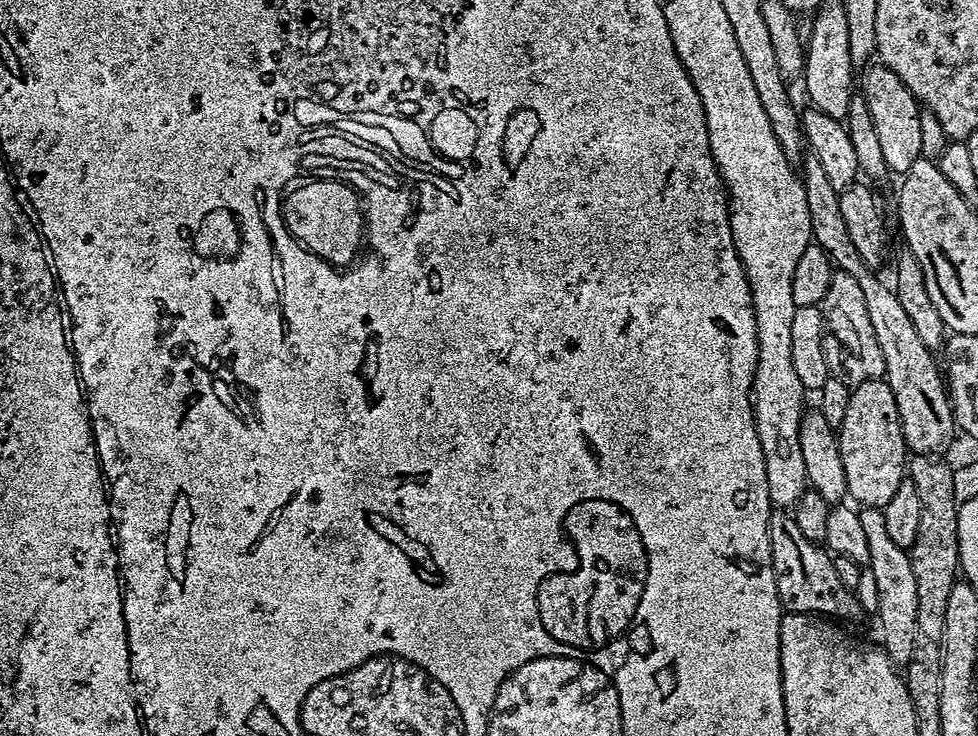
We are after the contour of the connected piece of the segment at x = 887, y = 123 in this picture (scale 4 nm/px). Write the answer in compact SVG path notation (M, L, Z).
M883 66L875 67L869 67L863 73L862 95L870 110L870 118L874 118L874 131L878 134L878 143L882 146L889 173L907 174L910 166L914 166L914 162L922 156L922 133L919 126L922 108L914 93L905 86L902 78L898 78L898 74Z

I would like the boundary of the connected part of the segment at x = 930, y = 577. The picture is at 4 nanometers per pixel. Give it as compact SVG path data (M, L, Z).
M913 455L907 465L907 475L918 490L922 502L922 515L918 518L918 538L914 538L910 555L914 566L914 583L918 590L918 617L920 636L914 638L916 656L910 654L907 666L912 670L910 702L916 696L936 696L936 716L942 718L942 658L944 652L936 652L936 640L940 640L940 624L946 626L946 602L950 602L950 590L958 583L960 555L958 554L958 502L954 498L953 469L936 456Z

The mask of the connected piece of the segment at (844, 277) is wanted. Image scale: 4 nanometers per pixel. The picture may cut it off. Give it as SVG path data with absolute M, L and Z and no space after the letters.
M833 271L830 290L826 290L826 298L822 298L818 307L824 319L824 353L829 373L850 386L881 379L884 375L882 350L878 338L874 338L874 326L870 326L870 314L858 278L848 272Z

